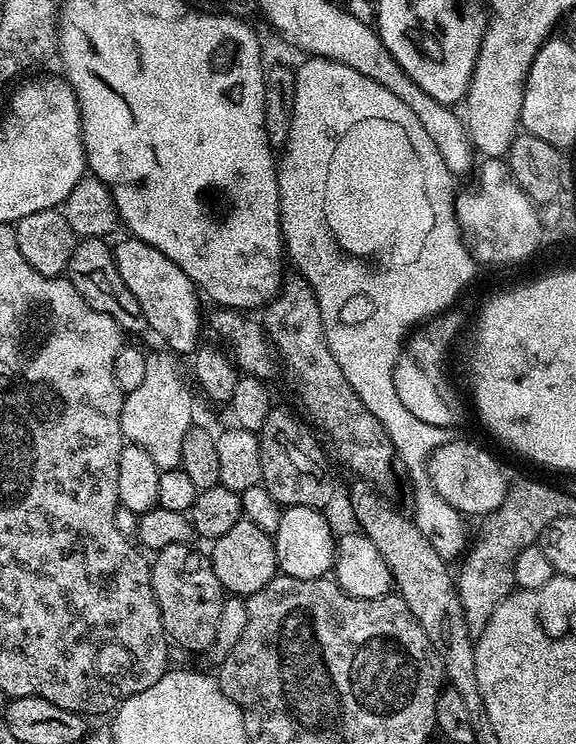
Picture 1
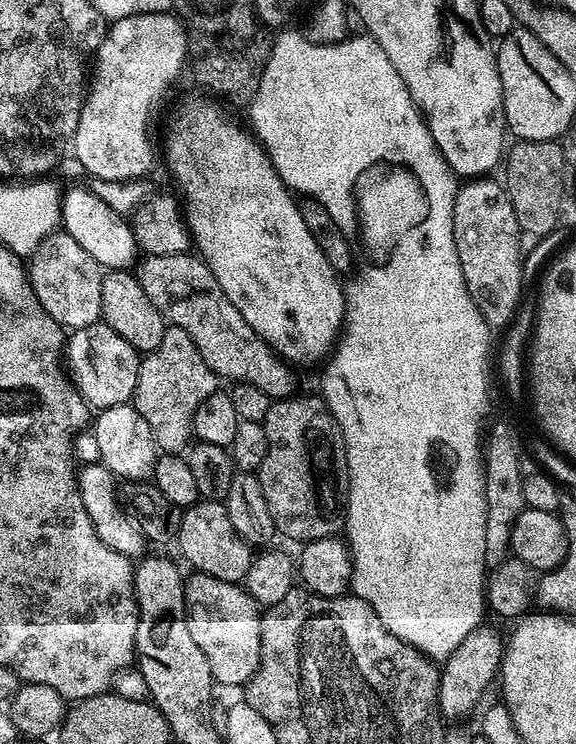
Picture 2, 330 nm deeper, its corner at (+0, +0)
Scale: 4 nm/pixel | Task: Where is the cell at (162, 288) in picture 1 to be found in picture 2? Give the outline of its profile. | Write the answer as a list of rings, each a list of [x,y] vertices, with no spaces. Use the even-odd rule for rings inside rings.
[[[91,187],[63,189],[60,197],[60,224],[63,231],[68,232],[70,238],[74,238],[74,242],[78,242],[78,246],[82,246],[82,250],[86,250],[86,254],[90,254],[90,258],[94,258],[94,262],[98,262],[105,270],[127,269],[137,259],[138,249],[131,223],[113,205],[102,202],[102,198],[98,198],[98,194]]]

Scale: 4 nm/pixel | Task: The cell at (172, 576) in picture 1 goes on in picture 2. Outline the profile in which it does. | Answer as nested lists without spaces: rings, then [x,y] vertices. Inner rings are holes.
[[[192,574],[184,586],[184,607],[194,642],[210,662],[213,681],[220,684],[247,685],[260,666],[262,646],[261,605],[240,584]]]

